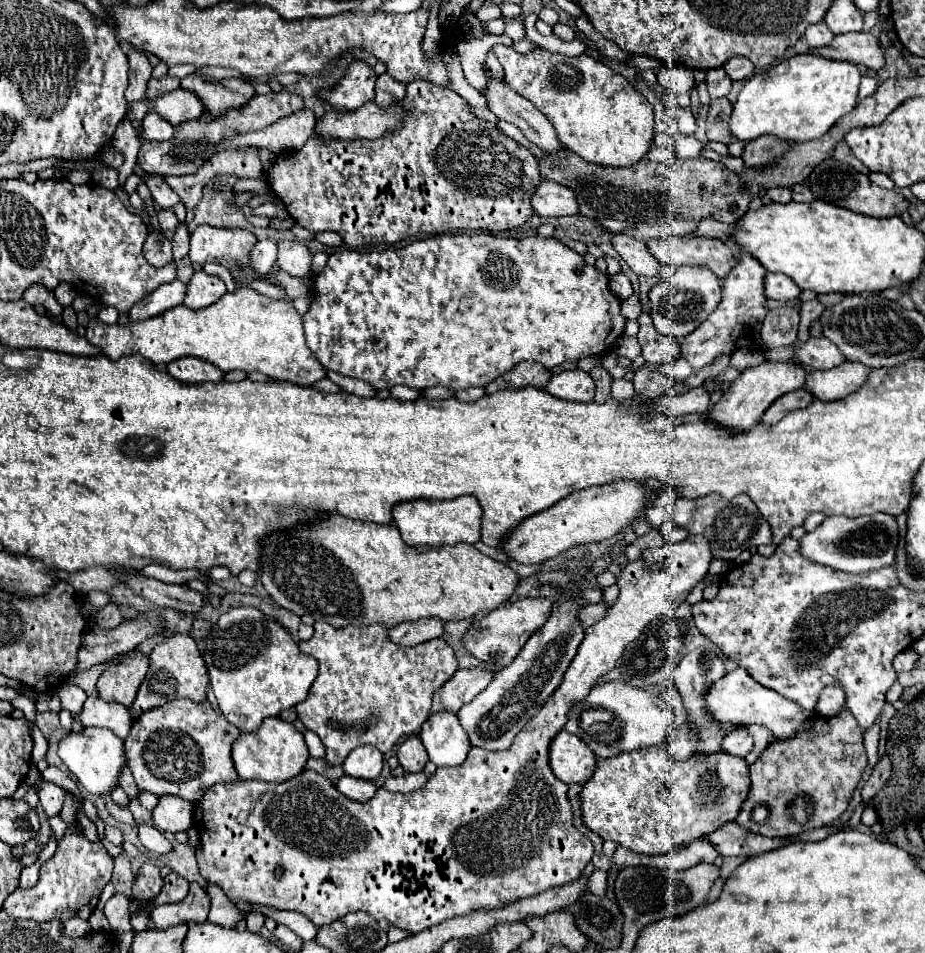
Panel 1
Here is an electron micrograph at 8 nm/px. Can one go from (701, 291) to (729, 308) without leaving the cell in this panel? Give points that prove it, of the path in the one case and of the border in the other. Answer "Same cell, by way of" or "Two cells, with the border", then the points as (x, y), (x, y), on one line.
Two cells, with the border (702, 324), (720, 305), (721, 279)

